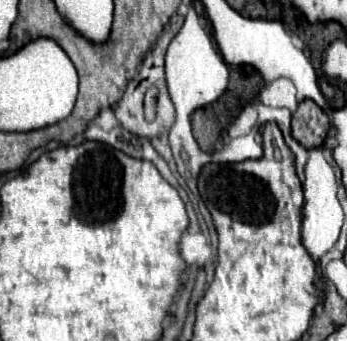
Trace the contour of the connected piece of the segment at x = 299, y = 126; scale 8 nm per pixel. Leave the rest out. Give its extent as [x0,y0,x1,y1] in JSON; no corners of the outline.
[291,100,329,150]

